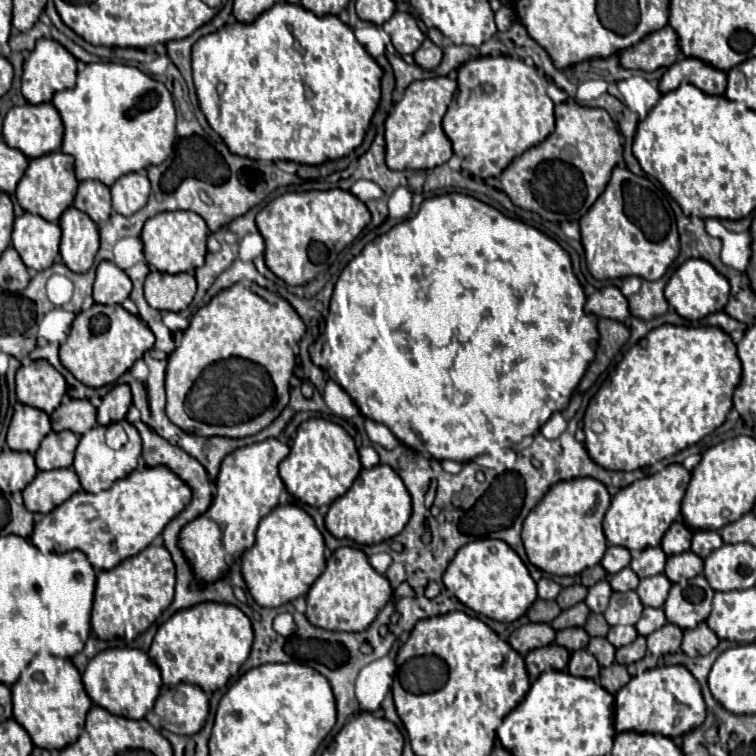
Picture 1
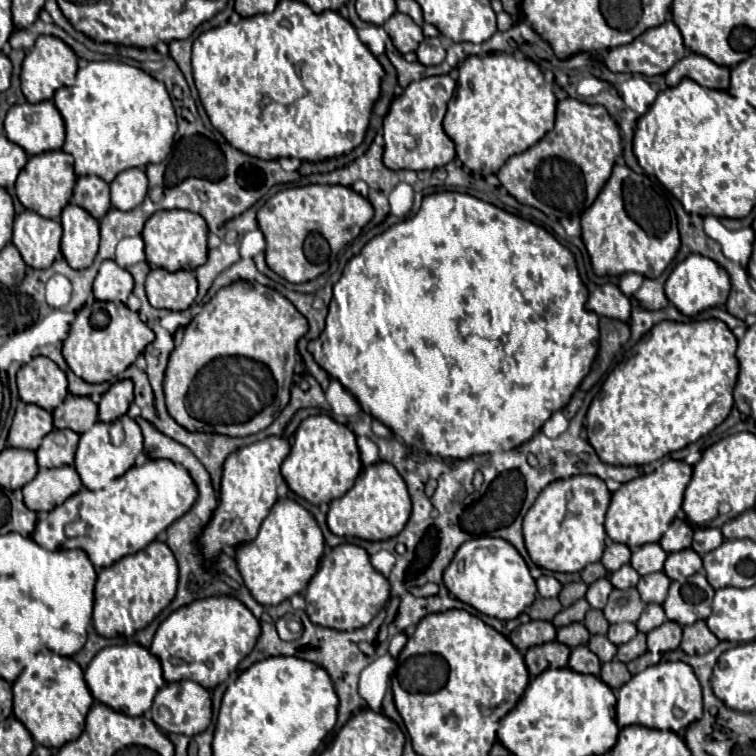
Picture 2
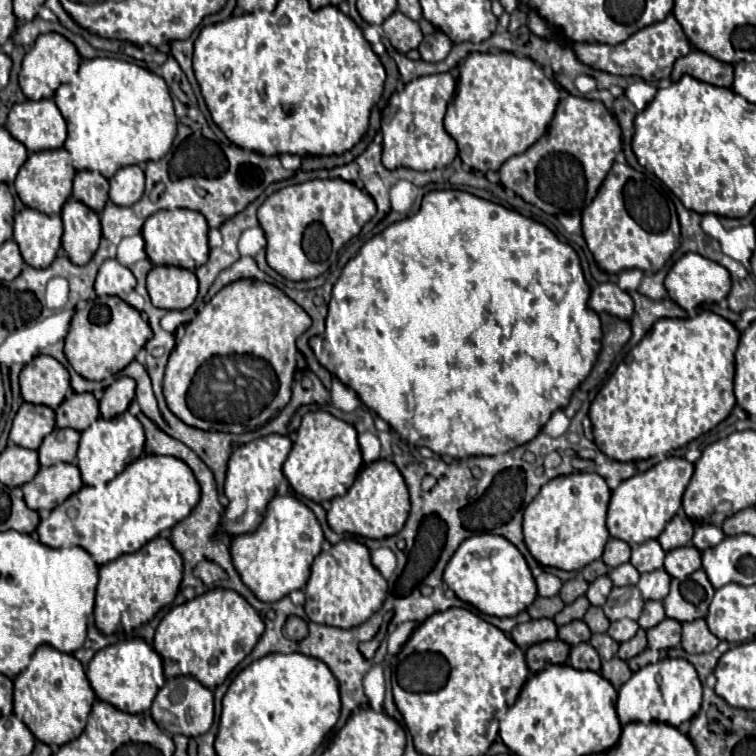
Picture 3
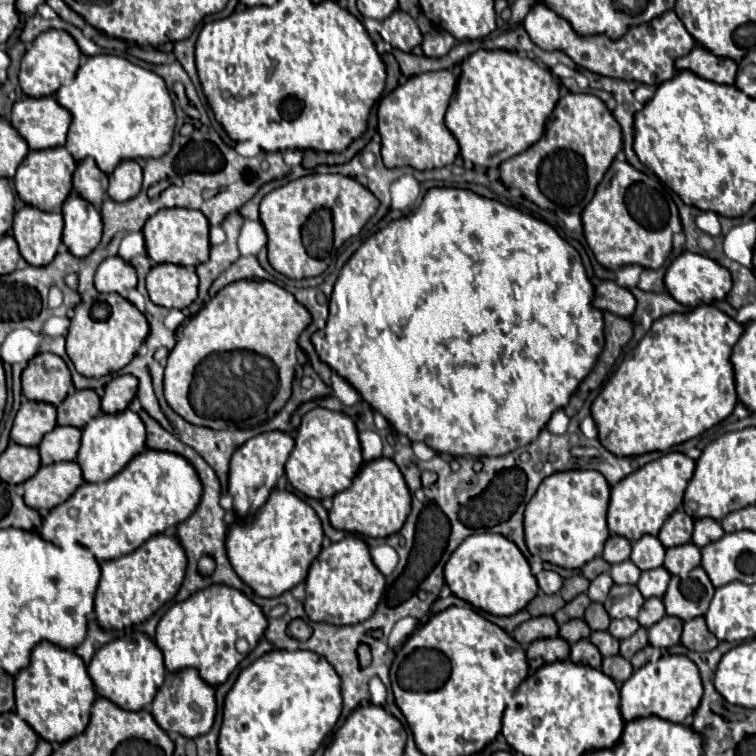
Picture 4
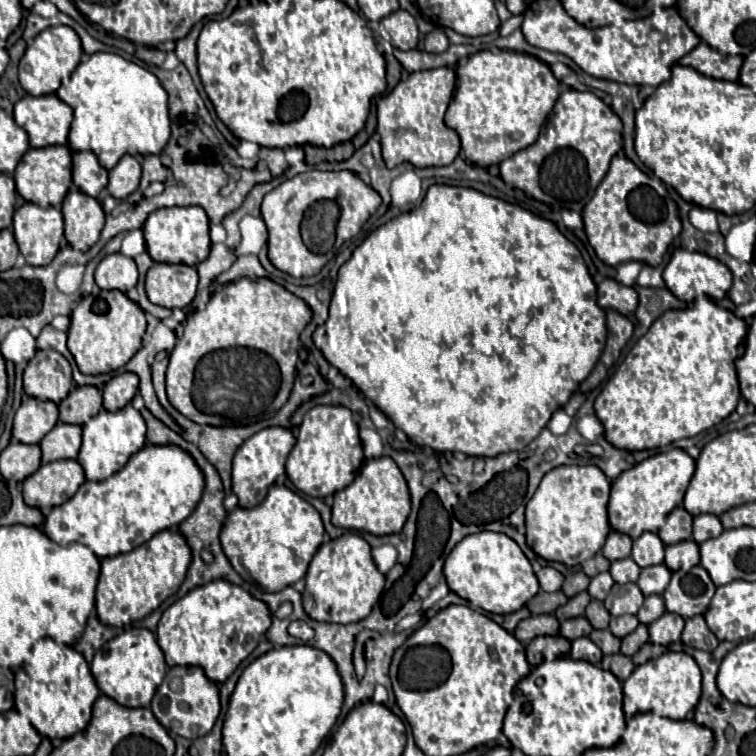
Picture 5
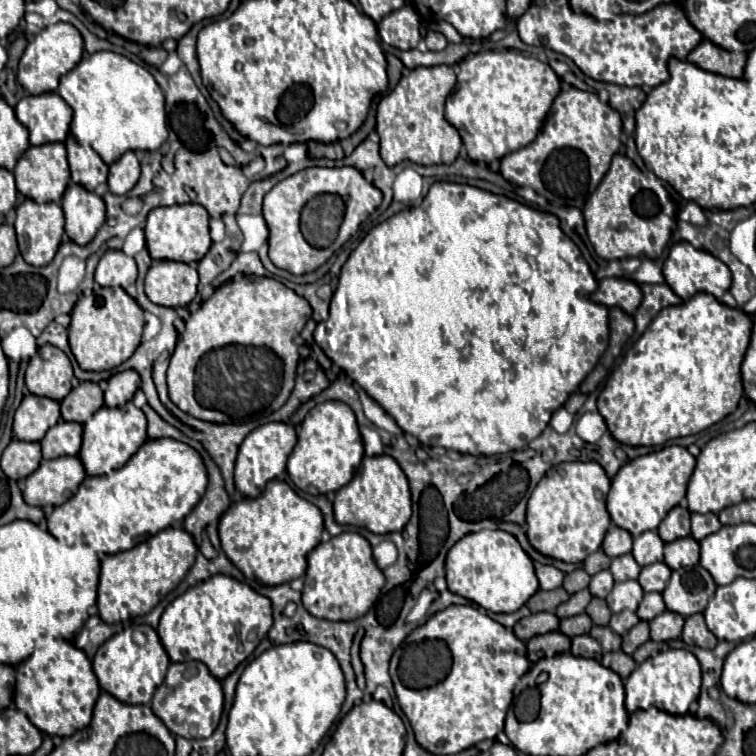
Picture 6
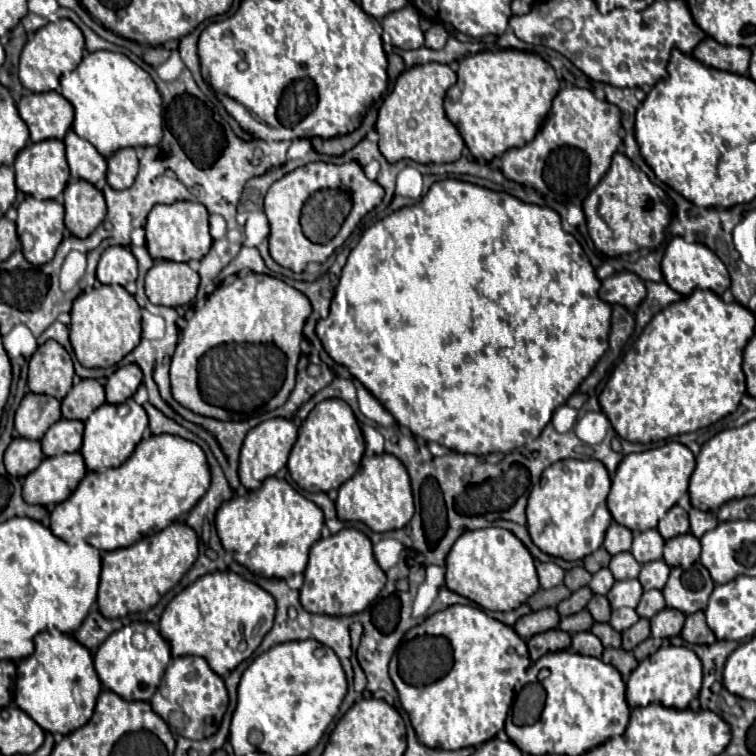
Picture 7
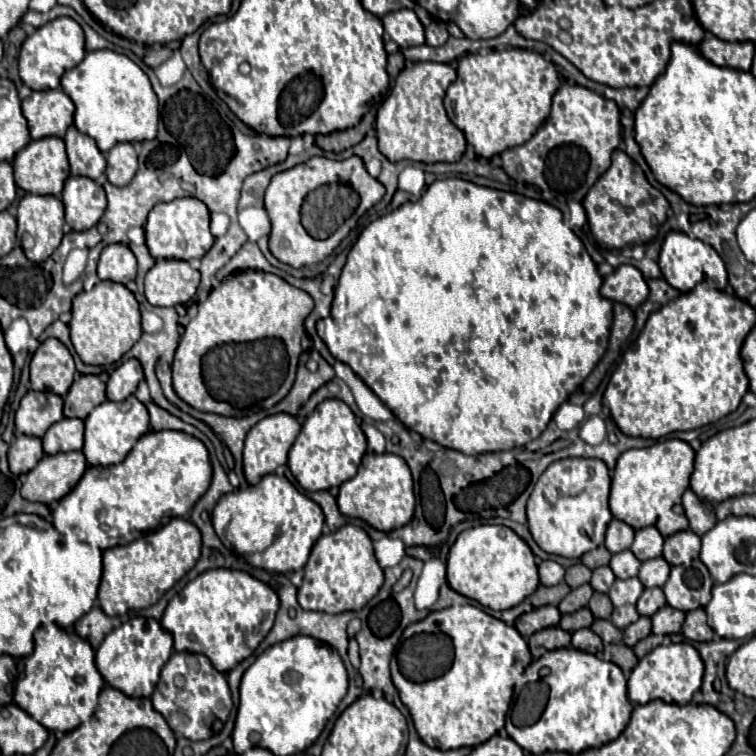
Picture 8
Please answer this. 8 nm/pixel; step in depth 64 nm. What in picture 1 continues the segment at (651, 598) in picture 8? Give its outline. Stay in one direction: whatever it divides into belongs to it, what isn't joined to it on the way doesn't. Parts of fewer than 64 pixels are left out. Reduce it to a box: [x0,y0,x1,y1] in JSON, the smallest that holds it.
[636,608,668,636]

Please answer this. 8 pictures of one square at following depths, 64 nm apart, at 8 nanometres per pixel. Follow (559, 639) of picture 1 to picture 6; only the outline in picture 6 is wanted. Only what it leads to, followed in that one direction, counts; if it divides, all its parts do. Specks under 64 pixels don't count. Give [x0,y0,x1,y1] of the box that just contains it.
[560,614,592,638]

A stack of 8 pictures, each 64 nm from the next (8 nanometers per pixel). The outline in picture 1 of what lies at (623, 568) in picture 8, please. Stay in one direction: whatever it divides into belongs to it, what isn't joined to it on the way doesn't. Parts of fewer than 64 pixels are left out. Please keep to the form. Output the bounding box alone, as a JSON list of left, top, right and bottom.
[608,568,638,592]

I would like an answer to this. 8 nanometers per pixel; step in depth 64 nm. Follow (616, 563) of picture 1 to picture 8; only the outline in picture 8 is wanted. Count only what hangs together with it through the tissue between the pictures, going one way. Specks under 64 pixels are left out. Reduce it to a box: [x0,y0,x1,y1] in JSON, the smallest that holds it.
[604,518,634,554]

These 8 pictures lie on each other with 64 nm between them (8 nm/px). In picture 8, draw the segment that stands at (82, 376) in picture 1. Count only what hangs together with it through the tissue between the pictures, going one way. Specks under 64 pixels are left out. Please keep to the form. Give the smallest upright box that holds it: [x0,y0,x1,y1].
[70,282,140,366]

